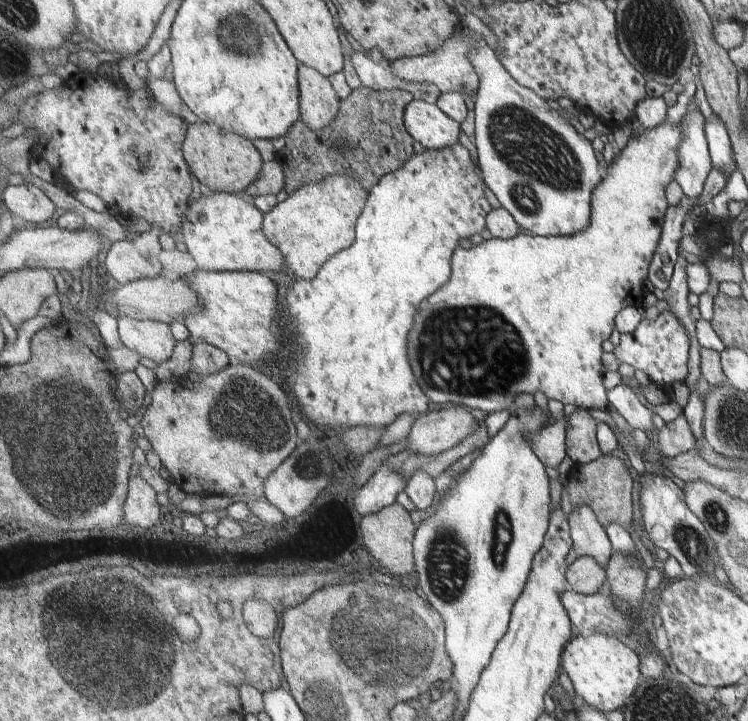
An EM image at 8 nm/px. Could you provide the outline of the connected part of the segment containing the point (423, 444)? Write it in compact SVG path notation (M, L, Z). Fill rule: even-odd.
M465 406L420 415L409 437L407 449L413 454L435 456L461 444L479 428L477 413Z

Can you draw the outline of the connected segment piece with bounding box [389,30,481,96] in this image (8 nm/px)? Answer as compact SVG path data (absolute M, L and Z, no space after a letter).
M459 30L451 34L451 36L449 36L435 52L431 52L431 54L403 58L389 64L392 66L393 72L395 72L399 78L403 78L403 80L435 84L442 93L461 92L461 94L463 94L469 92L469 94L473 94L473 96L478 96L481 78L479 78L479 74L475 72L473 66L471 66L471 60L469 60L469 50L471 46L472 40L467 39Z

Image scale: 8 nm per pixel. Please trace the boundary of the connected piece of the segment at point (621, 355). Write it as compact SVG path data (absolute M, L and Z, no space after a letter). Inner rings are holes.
M660 312L656 320L644 319L637 326L637 330L631 334L621 333L619 345L614 348L613 352L617 361L629 364L634 370L642 371L662 390L665 389L665 384L669 386L673 380L681 380L685 374L688 374L689 335L671 312Z

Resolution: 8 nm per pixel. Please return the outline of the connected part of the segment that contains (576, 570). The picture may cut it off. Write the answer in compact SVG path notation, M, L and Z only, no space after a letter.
M591 556L578 558L567 570L569 590L585 596L598 593L607 583L606 581L606 568Z

